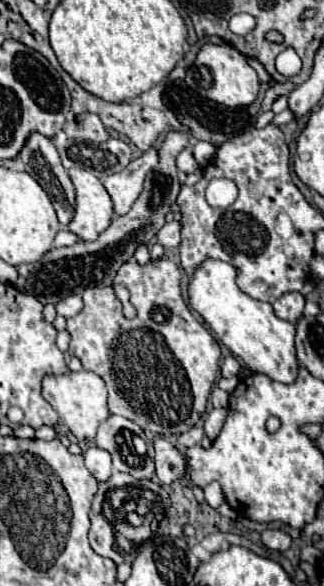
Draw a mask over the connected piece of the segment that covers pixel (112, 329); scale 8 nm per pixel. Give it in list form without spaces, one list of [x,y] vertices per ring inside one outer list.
[[[136,258],[126,260],[114,276],[114,284],[126,284],[130,288],[130,304],[136,308],[136,318],[128,320],[122,314],[122,304],[114,296],[112,286],[86,288],[84,308],[78,316],[66,320],[66,330],[70,332],[68,352],[78,356],[82,366],[90,372],[102,376],[108,388],[108,408],[112,414],[126,416],[136,422],[144,432],[170,436],[190,430],[204,414],[210,390],[214,386],[216,374],[220,370],[220,346],[216,338],[192,316],[182,292],[180,292],[182,272],[178,264],[168,258],[150,260],[148,264],[138,264]]]

